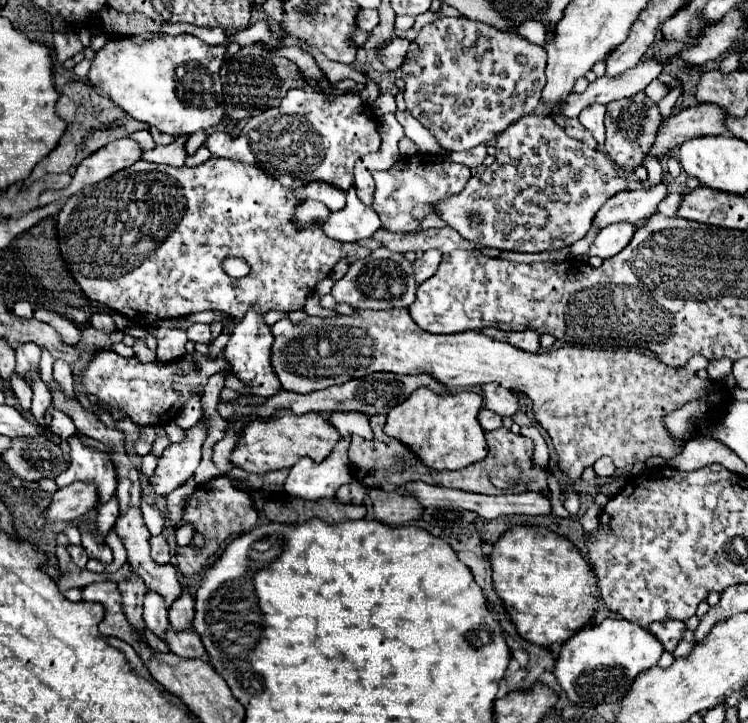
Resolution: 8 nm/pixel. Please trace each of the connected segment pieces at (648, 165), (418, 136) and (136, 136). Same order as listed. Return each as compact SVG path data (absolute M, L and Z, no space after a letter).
M648 157L644 166L647 169L648 180L643 183L644 189L651 189L662 181L662 167L655 157Z
M396 111L396 119L402 123L404 131L406 131L406 137L412 139L420 151L424 153L432 153L432 155L438 155L440 153L440 145L436 143L436 139L406 111Z
M137 131L129 135L129 138L134 139L136 143L142 145L142 150L153 149L156 144L148 131Z

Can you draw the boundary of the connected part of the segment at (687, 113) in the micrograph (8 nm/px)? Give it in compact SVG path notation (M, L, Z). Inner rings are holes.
M700 103L688 109L682 109L676 115L670 115L662 125L660 133L656 137L654 149L650 149L648 155L656 155L662 159L670 153L670 149L682 145L684 141L692 137L704 137L704 135L730 135L726 121L732 115L728 115L722 107L712 103Z

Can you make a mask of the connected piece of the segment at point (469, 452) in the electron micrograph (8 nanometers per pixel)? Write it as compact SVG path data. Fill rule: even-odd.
M420 387L404 403L390 409L384 431L406 443L432 469L462 469L488 455L484 429L478 421L480 409L482 397L474 391L440 395L428 387Z

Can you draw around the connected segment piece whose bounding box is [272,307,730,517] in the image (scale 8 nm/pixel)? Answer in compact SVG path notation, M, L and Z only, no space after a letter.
M398 307L390 311L358 311L352 317L312 317L306 323L292 325L288 317L282 317L272 325L272 333L276 337L272 345L272 365L274 373L278 375L282 387L294 393L308 393L316 389L324 389L328 385L338 385L350 379L366 377L376 371L390 371L390 373L406 373L418 375L428 373L440 383L448 387L472 387L472 385L486 385L498 383L506 389L524 393L534 403L534 417L536 421L548 431L554 441L554 449L558 453L560 471L564 475L564 507L572 517L578 517L580 511L580 495L574 491L572 481L576 481L582 471L594 465L596 459L608 455L614 459L618 469L630 469L636 463L646 463L650 457L676 457L684 441L674 439L664 425L666 415L674 413L682 405L690 401L704 401L708 405L706 417L708 421L718 419L726 413L730 403L730 393L724 391L718 383L710 379L698 379L692 375L692 365L686 363L682 371L676 371L664 365L654 355L644 355L636 351L614 351L604 348L585 347L578 344L544 351L544 353L528 353L508 343L500 343L490 339L478 331L464 331L452 335L432 335L420 329L408 311Z

